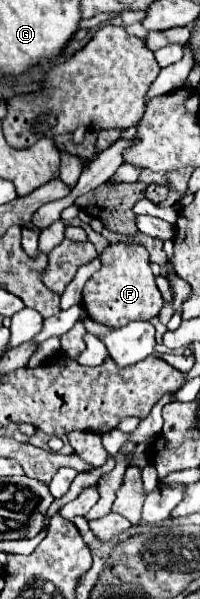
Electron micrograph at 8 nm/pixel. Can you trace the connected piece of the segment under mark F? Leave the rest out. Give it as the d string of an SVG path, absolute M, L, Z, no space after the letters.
M110 244L102 254L102 268L92 274L84 286L82 302L90 318L108 328L122 328L134 320L150 320L158 316L164 300L156 288L148 252L140 244Z

